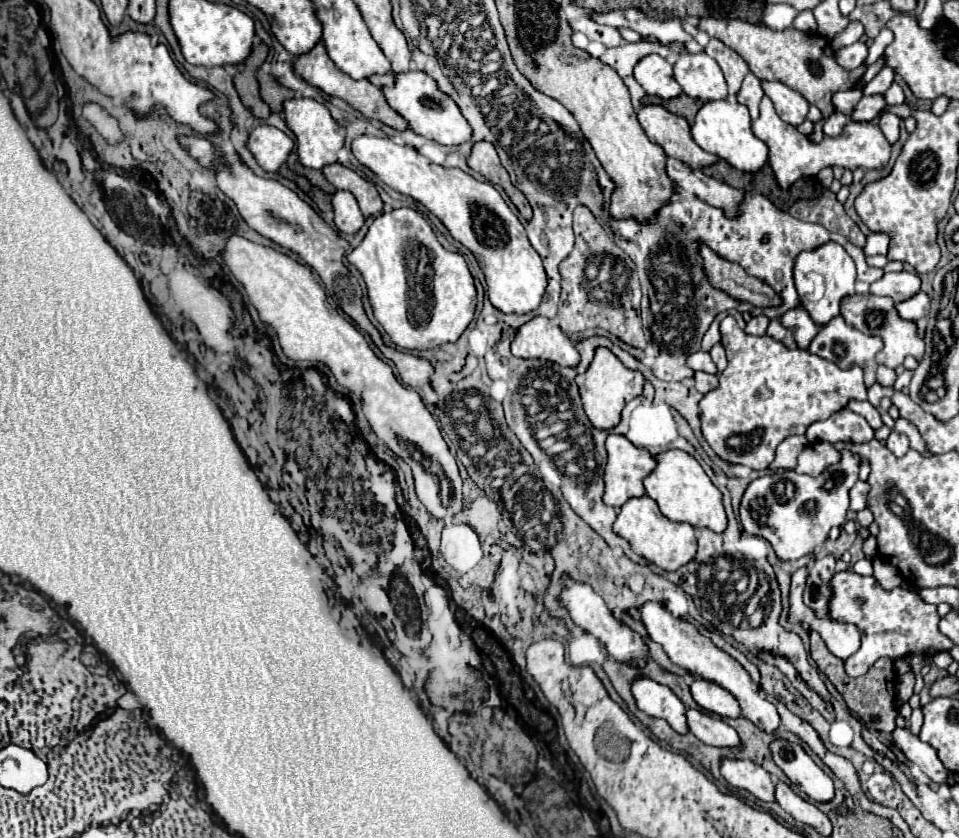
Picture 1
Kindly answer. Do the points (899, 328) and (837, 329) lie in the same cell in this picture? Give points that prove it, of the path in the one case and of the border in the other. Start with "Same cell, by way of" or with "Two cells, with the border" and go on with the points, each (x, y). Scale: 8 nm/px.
Two cells, with the border (841, 316), (857, 331), (861, 331), (865, 335), (881, 338), (883, 348), (876, 356), (878, 366)

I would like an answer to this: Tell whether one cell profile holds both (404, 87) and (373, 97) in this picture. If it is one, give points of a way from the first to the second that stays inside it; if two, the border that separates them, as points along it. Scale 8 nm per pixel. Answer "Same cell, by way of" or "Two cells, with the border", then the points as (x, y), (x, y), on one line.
Two cells, with the border (381, 88), (381, 91), (383, 91), (385, 97), (387, 98), (387, 103), (395, 111), (397, 111), (399, 115), (402, 115), (409, 122), (410, 129)

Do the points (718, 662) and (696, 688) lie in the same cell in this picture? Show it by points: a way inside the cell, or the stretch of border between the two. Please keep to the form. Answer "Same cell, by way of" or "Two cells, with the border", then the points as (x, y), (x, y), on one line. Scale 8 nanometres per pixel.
Two cells, with the border (695, 677), (716, 683), (719, 687), (729, 691), (735, 697), (736, 702), (739, 702), (742, 716)

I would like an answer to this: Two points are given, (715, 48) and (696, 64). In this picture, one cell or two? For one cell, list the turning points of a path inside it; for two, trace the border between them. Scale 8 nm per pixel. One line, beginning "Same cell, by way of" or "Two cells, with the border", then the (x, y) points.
Two cells, with the border (704, 52), (707, 53), (709, 57), (715, 59), (715, 61), (719, 64), (719, 67), (721, 68), (725, 81), (728, 85), (727, 98)

